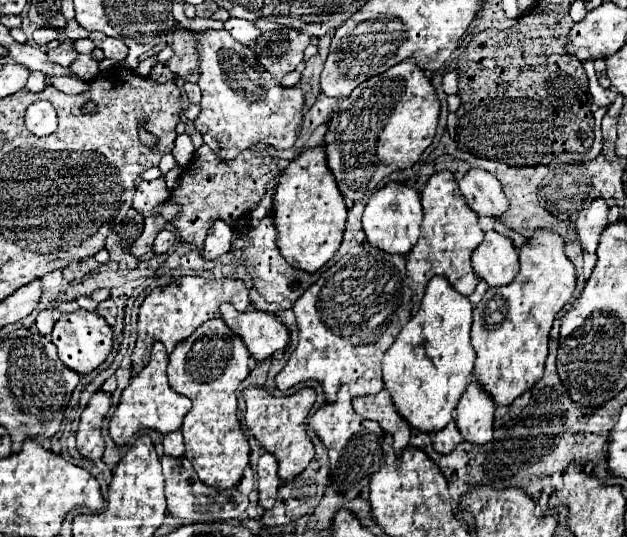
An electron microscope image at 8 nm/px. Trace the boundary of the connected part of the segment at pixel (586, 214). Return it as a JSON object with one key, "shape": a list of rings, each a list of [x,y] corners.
{"shape":[[[599,198],[589,202],[575,220],[575,230],[579,234],[579,242],[581,248],[589,254],[595,254],[597,244],[599,244],[599,236],[603,232],[603,228],[607,228],[607,204]]]}

